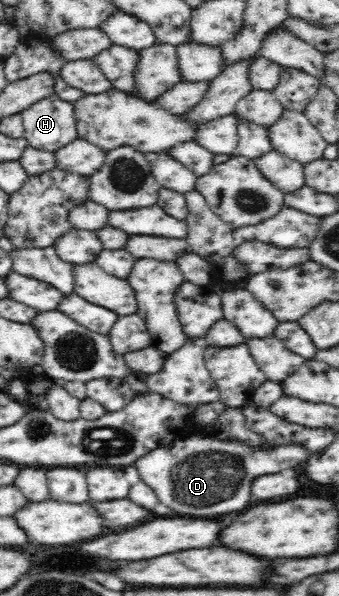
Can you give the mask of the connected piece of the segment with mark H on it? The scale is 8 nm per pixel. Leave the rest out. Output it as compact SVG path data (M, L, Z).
M52 93L21 112L24 138L33 148L54 153L79 139L74 105Z

